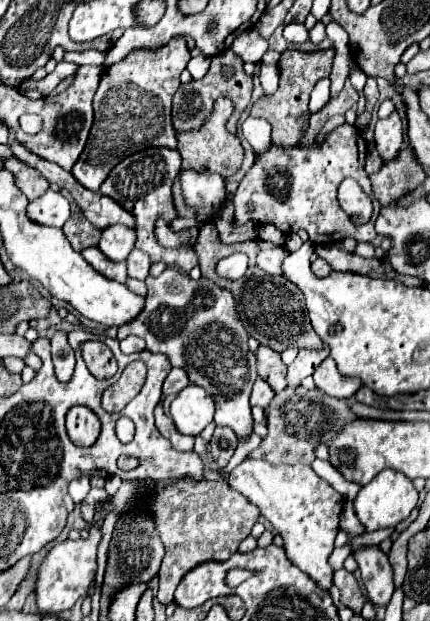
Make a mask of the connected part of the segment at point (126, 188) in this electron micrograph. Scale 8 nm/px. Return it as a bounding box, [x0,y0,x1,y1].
[99,148,197,274]

